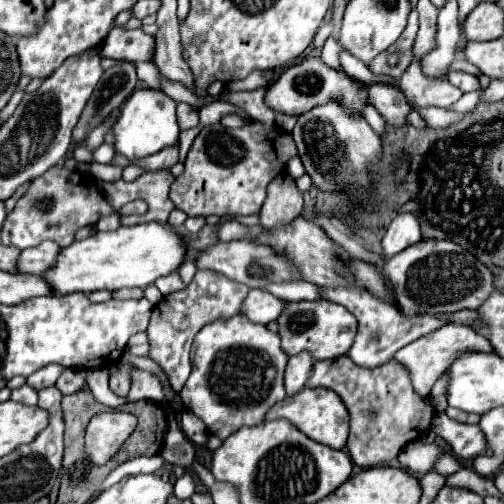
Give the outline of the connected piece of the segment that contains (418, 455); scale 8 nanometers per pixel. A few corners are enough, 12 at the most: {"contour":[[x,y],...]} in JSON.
{"contour":[[410,443],[398,463],[412,475],[434,471],[442,449],[434,443]]}

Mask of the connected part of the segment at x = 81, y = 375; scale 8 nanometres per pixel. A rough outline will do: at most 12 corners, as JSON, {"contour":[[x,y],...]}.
{"contour":[[66,369],[56,387],[62,395],[74,395],[86,387],[84,369]]}

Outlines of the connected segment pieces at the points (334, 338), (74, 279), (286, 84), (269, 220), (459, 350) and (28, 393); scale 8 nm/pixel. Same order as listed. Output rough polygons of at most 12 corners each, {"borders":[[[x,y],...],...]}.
{"borders":[[[292,301],[278,317],[288,355],[344,355],[356,319],[332,301]],[[162,223],[64,247],[44,279],[56,295],[148,287],[186,247]],[[320,57],[288,67],[266,89],[272,111],[302,115],[328,99],[350,113],[362,83]],[[288,173],[272,179],[260,209],[266,229],[302,213],[302,193]],[[466,325],[442,329],[402,347],[394,359],[426,397],[466,351],[494,351]],[[22,385],[12,391],[10,399],[24,405],[36,405],[38,393]]]}

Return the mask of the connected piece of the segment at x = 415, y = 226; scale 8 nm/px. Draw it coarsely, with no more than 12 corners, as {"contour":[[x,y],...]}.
{"contour":[[416,215],[392,219],[382,245],[392,257],[420,243]]}

